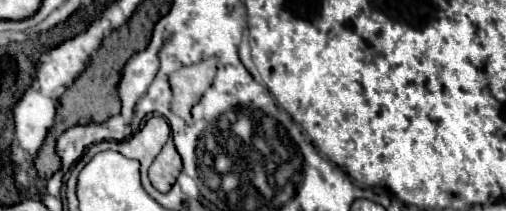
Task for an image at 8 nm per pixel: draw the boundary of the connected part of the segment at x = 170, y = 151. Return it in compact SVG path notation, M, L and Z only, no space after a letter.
M169 138L167 144L163 146L161 154L155 158L155 162L149 168L149 180L159 192L169 192L171 186L177 182L177 176L183 172L183 160Z

